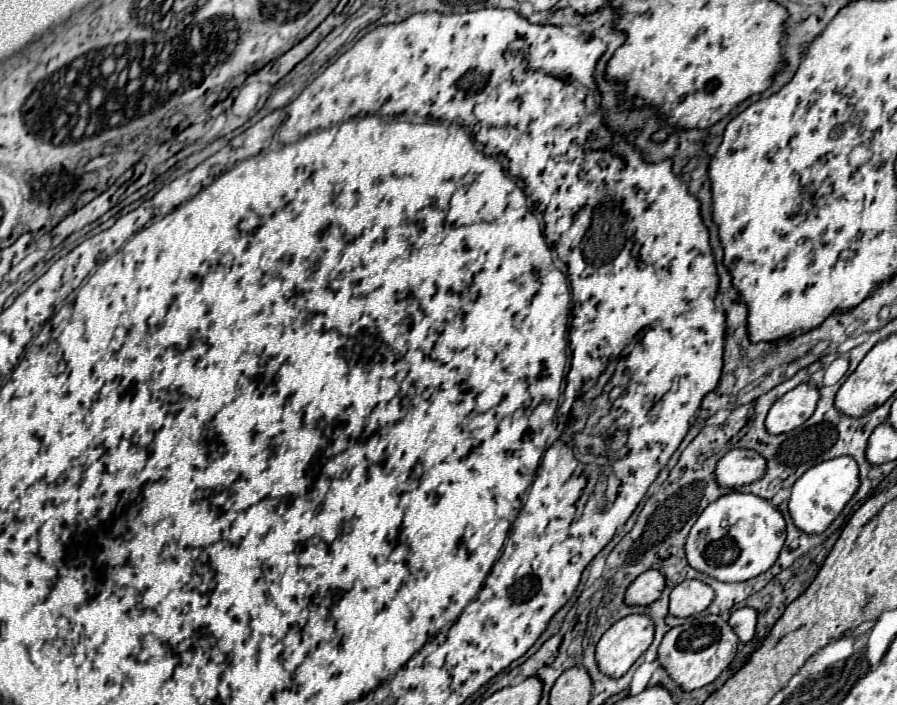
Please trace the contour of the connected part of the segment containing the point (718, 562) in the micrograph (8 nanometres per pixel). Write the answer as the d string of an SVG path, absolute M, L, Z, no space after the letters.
M728 493L710 503L686 539L686 559L696 569L718 581L738 583L768 571L786 541L786 521L766 499L752 493Z

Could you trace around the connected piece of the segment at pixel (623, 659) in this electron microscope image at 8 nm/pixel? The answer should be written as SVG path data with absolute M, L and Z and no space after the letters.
M628 615L616 621L596 645L596 661L604 675L622 677L650 647L654 621L648 615Z

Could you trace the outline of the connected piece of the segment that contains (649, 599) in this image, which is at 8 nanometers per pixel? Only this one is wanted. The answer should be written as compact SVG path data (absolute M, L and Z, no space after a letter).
M658 569L644 571L626 591L628 605L650 605L654 603L666 587L666 577Z

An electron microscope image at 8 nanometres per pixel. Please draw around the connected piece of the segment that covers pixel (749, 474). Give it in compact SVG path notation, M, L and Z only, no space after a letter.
M732 449L716 467L716 479L722 487L750 485L766 475L766 459L752 449Z

